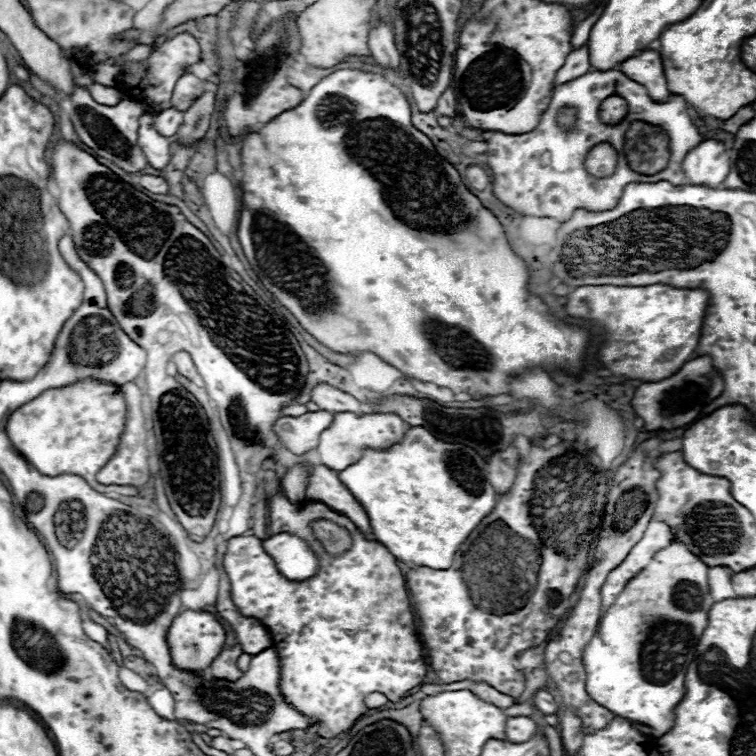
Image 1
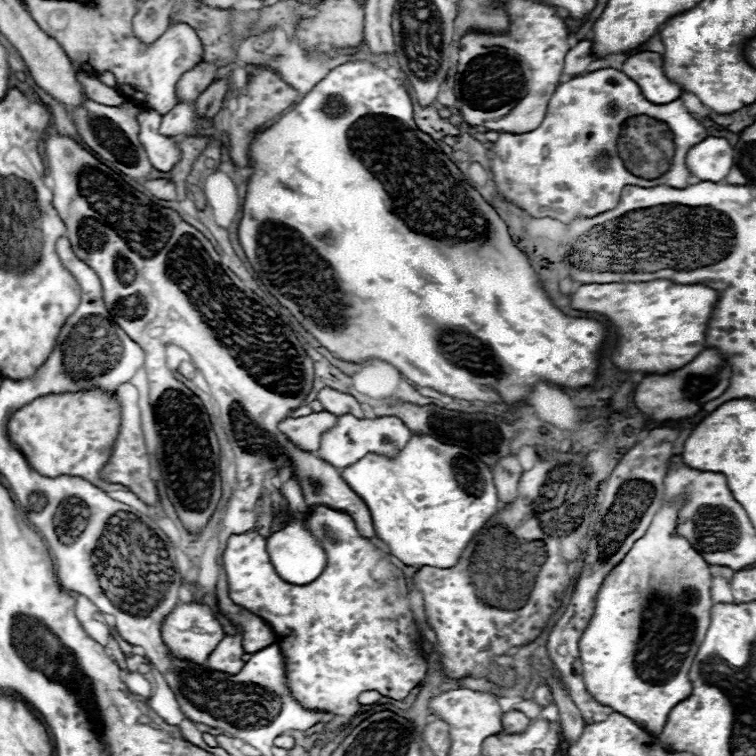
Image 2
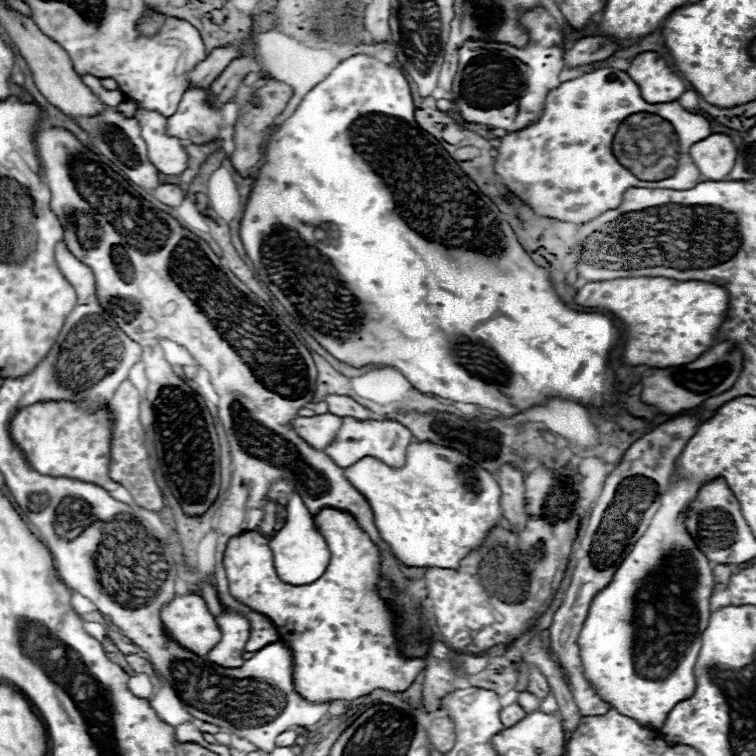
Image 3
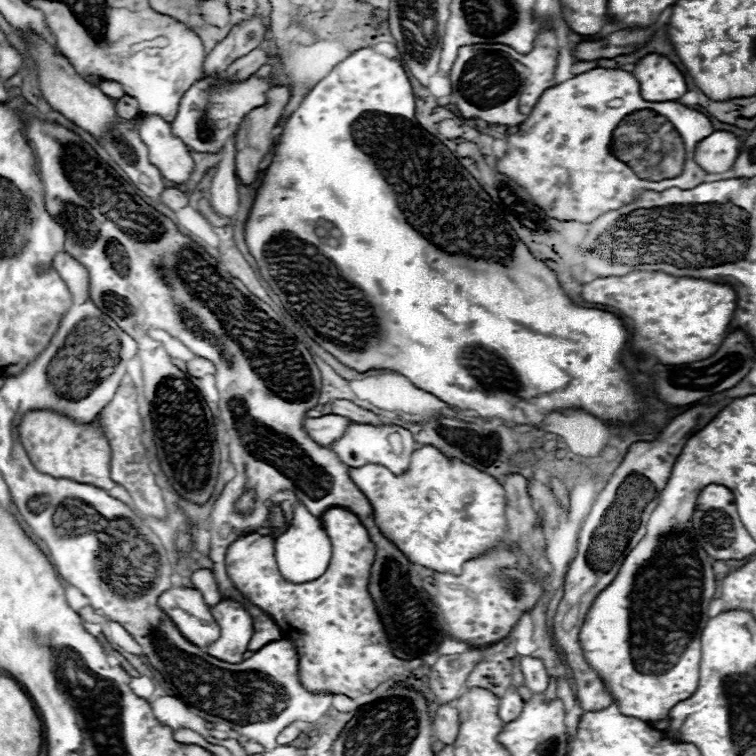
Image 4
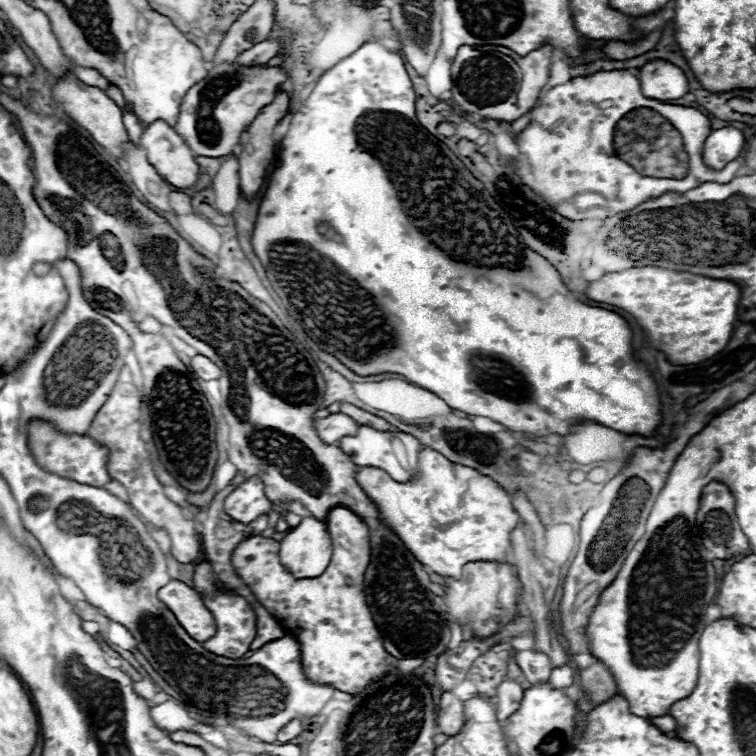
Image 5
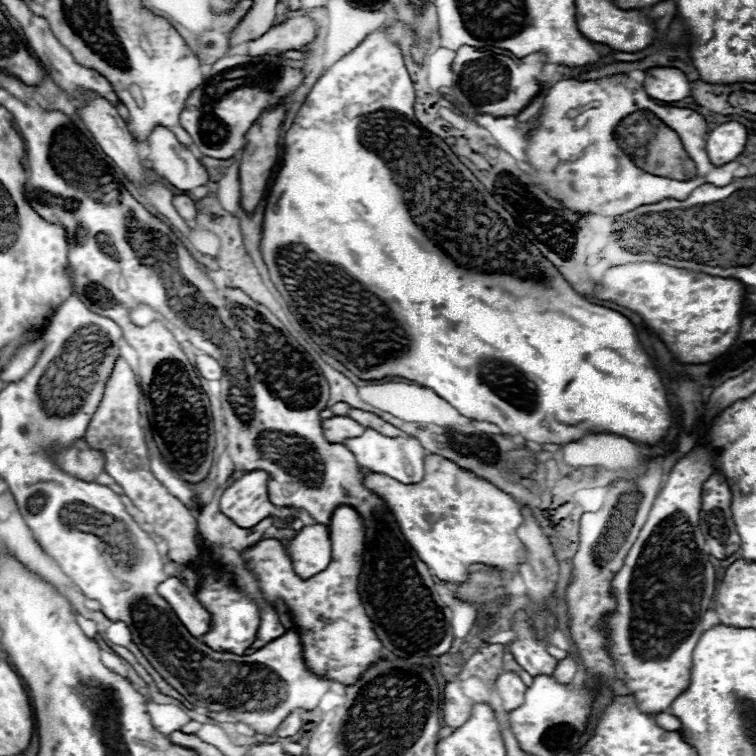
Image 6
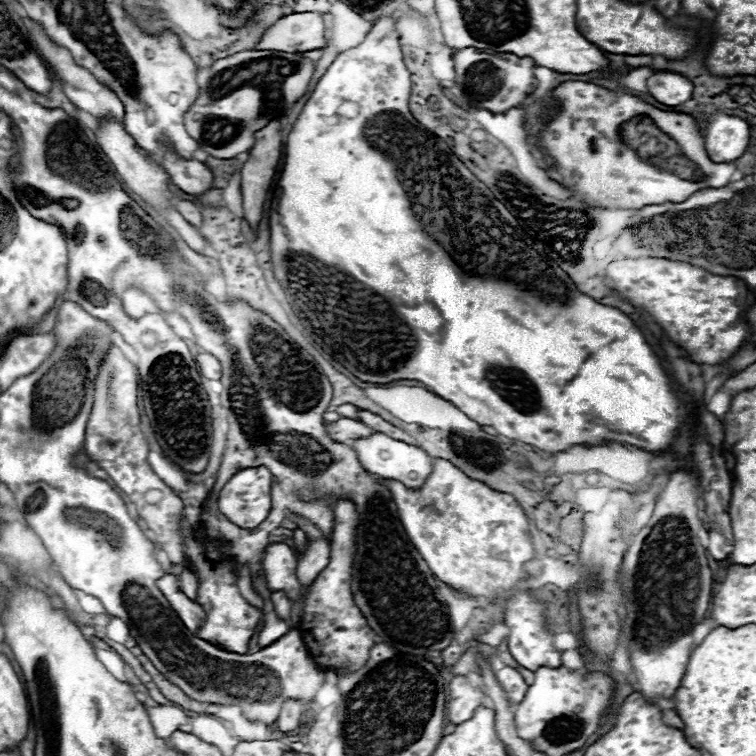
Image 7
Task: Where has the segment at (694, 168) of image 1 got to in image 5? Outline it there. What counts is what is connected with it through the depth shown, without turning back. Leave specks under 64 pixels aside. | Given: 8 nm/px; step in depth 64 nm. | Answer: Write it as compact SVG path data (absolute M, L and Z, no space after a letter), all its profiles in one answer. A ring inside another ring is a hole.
M734 126L712 130L704 142L704 162L714 170L722 170L728 162L740 156L744 142L744 134Z

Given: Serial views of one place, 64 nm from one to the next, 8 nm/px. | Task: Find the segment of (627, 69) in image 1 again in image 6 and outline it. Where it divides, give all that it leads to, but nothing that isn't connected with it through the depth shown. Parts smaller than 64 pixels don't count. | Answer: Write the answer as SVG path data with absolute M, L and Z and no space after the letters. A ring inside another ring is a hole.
M650 68L646 70L644 90L650 98L670 104L690 96L690 82L678 68Z

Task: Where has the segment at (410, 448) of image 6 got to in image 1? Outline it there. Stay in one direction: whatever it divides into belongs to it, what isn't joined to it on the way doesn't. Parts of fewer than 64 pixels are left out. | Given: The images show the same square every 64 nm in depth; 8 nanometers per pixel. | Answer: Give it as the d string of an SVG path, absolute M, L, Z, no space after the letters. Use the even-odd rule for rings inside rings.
M338 412L338 414L334 414L332 428L326 428L320 434L320 444L316 448L316 458L318 458L320 464L326 464L328 468L340 472L346 466L354 464L366 448L388 450L394 444L402 442L406 430L408 430L408 424L398 414L364 414L364 416L356 416L352 412Z

